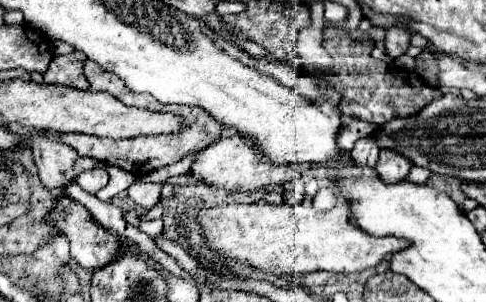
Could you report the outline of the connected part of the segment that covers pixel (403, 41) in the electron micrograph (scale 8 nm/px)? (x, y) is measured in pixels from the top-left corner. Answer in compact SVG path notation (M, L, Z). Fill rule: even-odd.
M391 27L385 35L385 51L389 57L401 57L407 53L411 33L405 27Z

